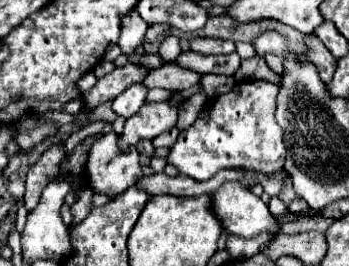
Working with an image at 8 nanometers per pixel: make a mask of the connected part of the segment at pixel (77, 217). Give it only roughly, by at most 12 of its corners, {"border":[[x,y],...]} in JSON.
{"border":[[102,133],[86,137],[60,161],[54,181],[66,179],[76,203],[70,207],[69,231],[90,211],[94,189],[86,159]]}

